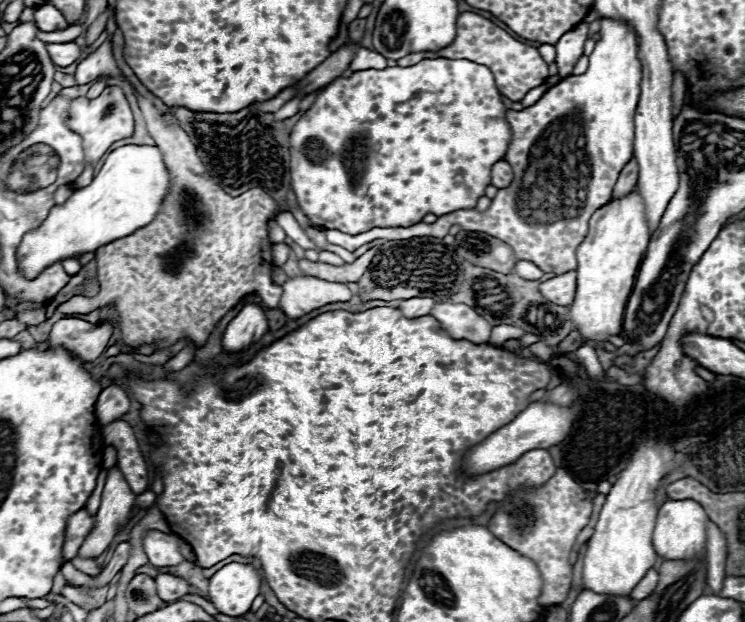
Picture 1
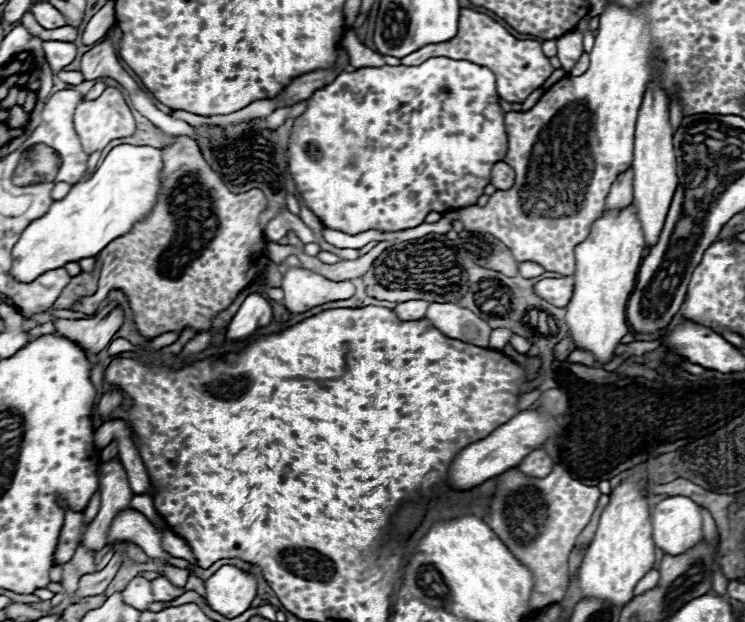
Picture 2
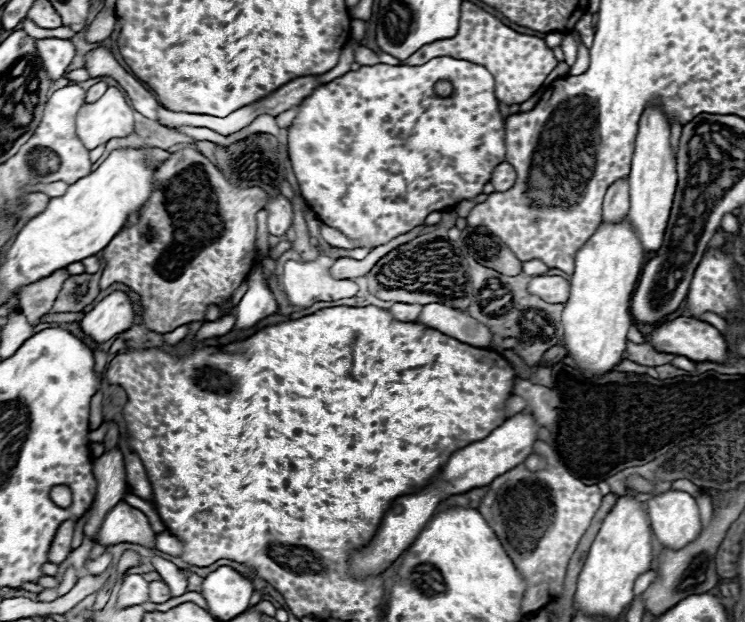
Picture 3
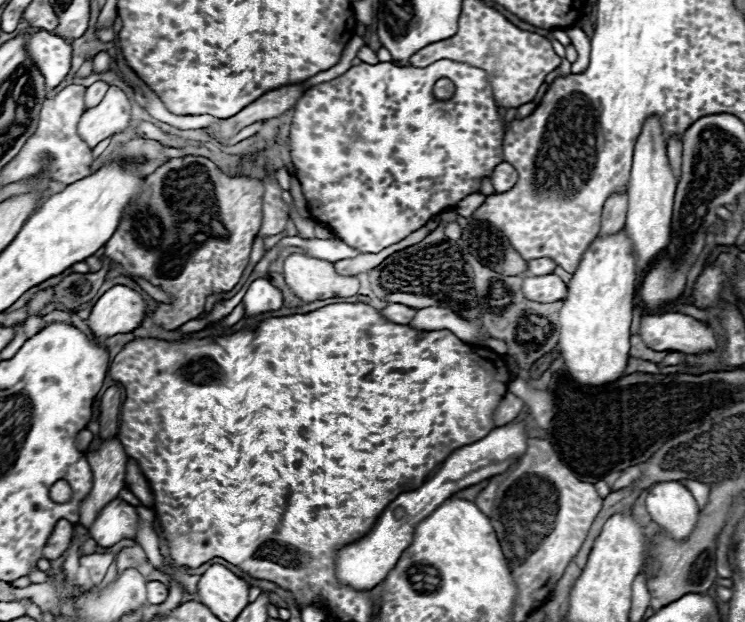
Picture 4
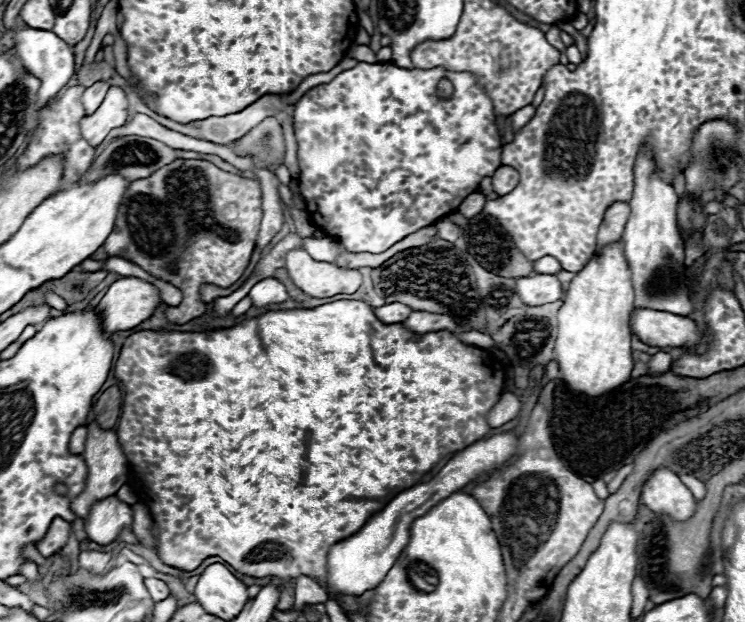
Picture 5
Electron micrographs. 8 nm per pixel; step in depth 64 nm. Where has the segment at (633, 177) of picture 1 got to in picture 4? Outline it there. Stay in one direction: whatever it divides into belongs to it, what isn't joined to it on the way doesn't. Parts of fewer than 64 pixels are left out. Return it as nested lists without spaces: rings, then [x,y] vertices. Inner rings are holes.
[[[614,192],[604,202],[602,210],[602,230],[600,234],[616,234],[624,228],[626,222],[626,210],[628,210],[628,194]]]

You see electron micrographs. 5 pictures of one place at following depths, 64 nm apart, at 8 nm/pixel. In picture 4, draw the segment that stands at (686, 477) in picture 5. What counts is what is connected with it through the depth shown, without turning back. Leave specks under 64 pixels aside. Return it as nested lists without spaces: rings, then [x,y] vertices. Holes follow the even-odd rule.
[[[686,480],[686,482],[688,482],[688,490],[694,494],[698,506],[700,506],[700,510],[702,510],[702,508],[706,506],[706,502],[708,502],[708,492],[710,492],[710,488],[708,488],[706,484],[692,482],[692,480]]]

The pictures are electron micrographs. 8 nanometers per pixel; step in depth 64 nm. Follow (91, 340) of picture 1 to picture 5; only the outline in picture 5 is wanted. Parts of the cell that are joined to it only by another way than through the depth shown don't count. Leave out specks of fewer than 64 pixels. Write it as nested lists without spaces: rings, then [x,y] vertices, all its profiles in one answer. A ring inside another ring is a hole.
[[[122,278],[114,282],[96,312],[100,316],[100,326],[106,334],[120,330],[130,330],[152,316],[154,308],[162,304],[156,288],[138,278]]]

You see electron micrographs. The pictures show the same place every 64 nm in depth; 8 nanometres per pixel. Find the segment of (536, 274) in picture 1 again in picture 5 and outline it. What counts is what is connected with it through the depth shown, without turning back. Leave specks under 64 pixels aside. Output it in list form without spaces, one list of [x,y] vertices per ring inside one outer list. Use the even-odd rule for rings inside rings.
[[[540,258],[534,262],[534,272],[536,274],[556,274],[560,270],[560,262],[556,258]]]

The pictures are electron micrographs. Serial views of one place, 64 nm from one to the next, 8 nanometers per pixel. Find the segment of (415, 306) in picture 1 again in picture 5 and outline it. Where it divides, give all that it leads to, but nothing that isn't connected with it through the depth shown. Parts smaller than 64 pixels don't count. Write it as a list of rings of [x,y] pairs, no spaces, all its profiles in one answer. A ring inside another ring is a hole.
[[[392,302],[392,304],[384,304],[380,308],[374,310],[374,314],[384,322],[384,324],[398,324],[398,322],[404,322],[408,316],[410,316],[412,308],[404,306],[404,304],[398,304],[398,302]]]

